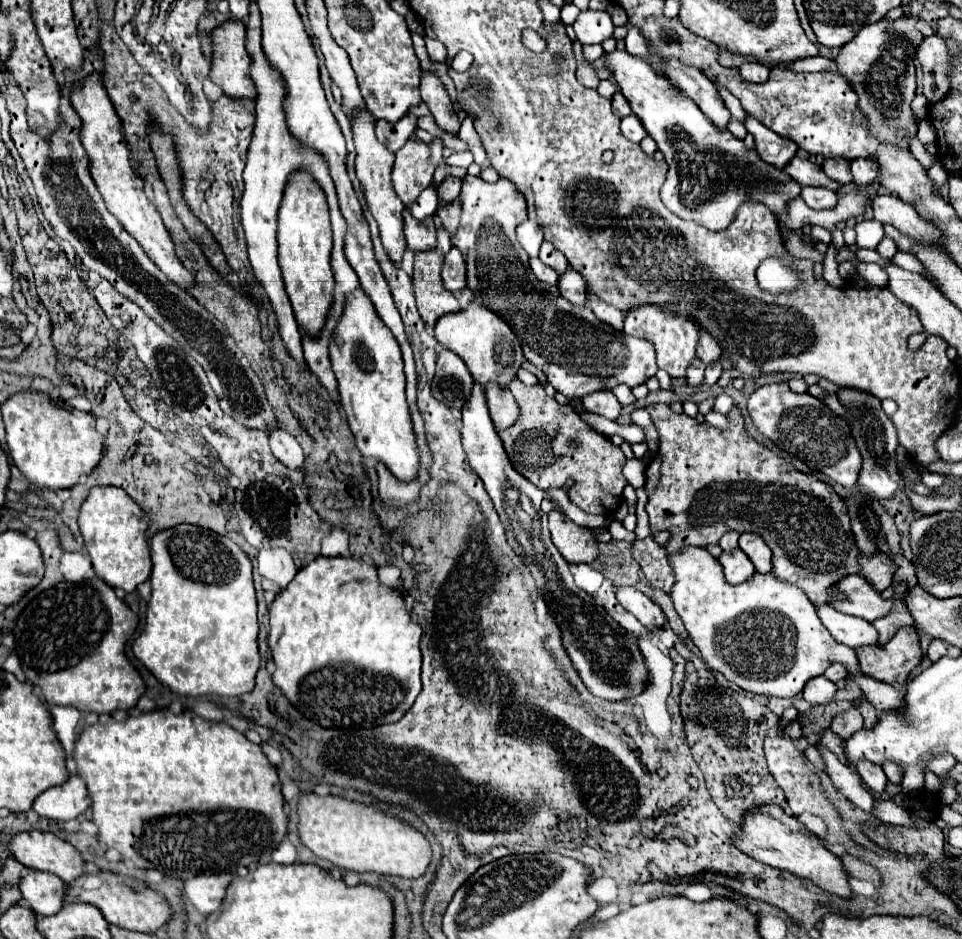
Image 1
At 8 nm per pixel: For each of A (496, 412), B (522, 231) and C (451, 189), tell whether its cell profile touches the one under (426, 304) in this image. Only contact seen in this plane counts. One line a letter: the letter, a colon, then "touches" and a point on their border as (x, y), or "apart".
A: apart
B: apart
C: apart

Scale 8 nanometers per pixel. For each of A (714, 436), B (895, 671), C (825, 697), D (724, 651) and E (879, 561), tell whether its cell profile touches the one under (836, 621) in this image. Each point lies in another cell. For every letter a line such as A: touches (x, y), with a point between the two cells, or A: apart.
A: touches (824, 603)
B: touches (865, 645)
C: apart
D: touches (830, 633)
E: apart

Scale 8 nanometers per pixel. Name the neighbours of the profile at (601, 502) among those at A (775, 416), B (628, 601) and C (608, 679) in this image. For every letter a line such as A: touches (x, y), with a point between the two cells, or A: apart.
A: apart
B: apart
C: touches (514, 467)

